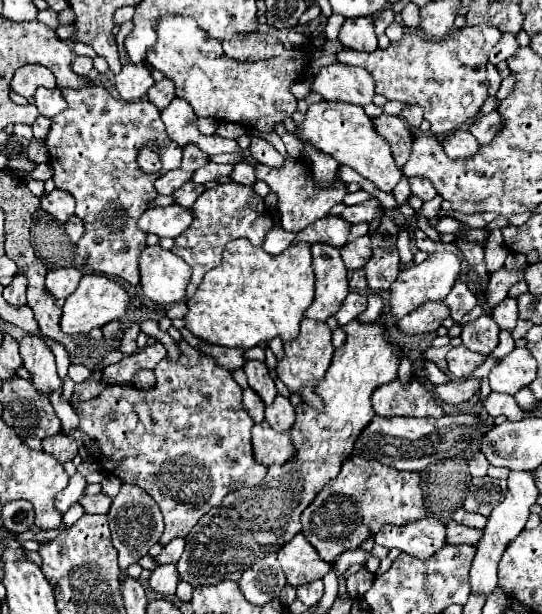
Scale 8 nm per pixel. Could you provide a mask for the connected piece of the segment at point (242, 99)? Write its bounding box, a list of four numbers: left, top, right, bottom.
[148,16,306,132]

